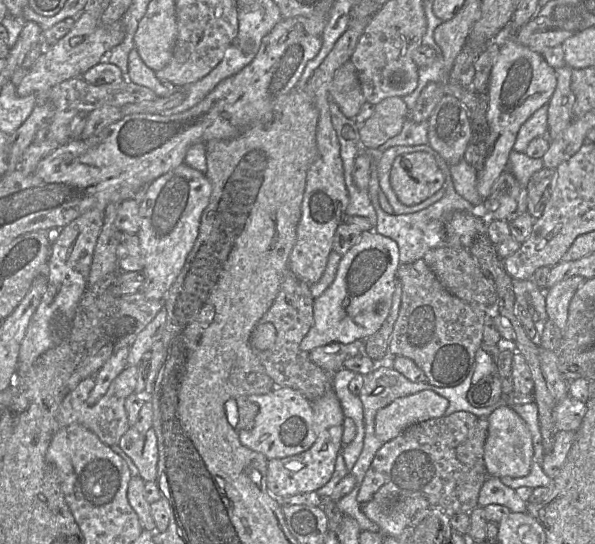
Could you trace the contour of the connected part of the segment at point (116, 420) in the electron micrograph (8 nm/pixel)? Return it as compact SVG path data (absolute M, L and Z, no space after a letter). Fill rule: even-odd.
M127 366L111 383L107 393L94 405L88 404L88 397L95 386L95 377L88 377L70 391L60 405L56 416L56 431L71 424L81 424L108 446L119 445L122 436L131 427L125 409L127 397L135 392L138 382L138 366Z

